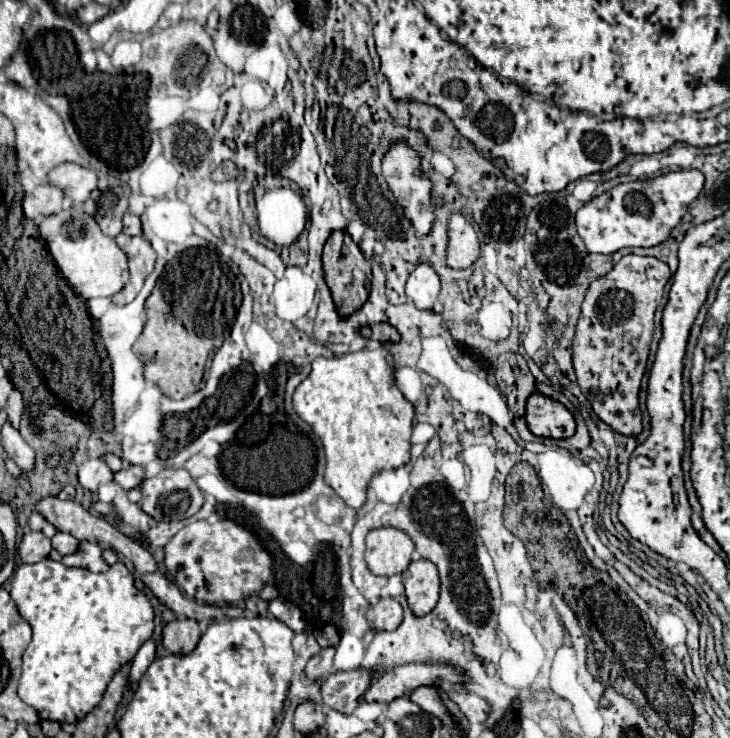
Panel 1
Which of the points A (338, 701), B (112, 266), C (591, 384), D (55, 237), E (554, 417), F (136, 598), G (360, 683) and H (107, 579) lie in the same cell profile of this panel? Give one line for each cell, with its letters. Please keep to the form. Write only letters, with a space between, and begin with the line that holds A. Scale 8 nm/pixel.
A G
B D
C
E
F H

